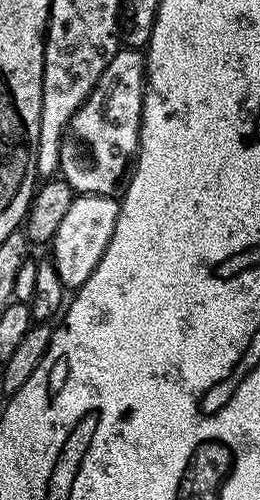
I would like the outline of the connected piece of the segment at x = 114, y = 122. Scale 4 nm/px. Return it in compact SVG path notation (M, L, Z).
M136 49L117 51L114 61L110 61L110 65L106 65L102 77L98 77L98 85L94 85L90 97L74 113L74 117L68 122L68 128L60 138L59 174L72 186L77 195L111 195L116 197L121 194L122 180L125 178L130 164L140 154L140 118L144 115L145 90L145 56Z

